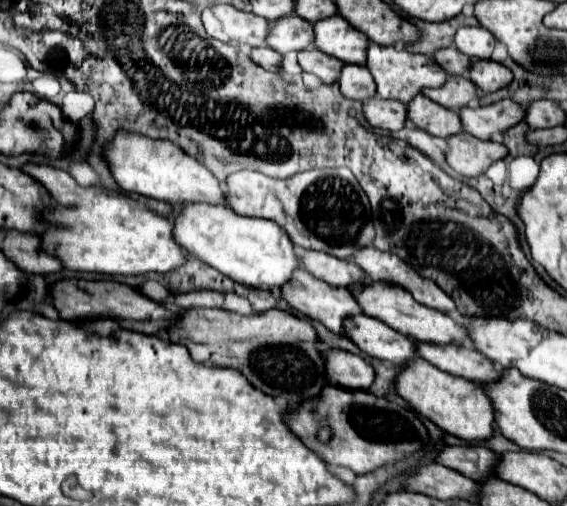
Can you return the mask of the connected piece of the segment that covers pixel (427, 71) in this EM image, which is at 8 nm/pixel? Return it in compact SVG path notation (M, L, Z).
M369 41L365 67L373 75L373 81L377 85L377 95L383 99L399 99L401 103L409 103L413 95L417 95L423 87L439 87L443 85L443 79L447 79L443 69L429 55L409 53L405 49L397 49L391 45L385 47L375 41Z

